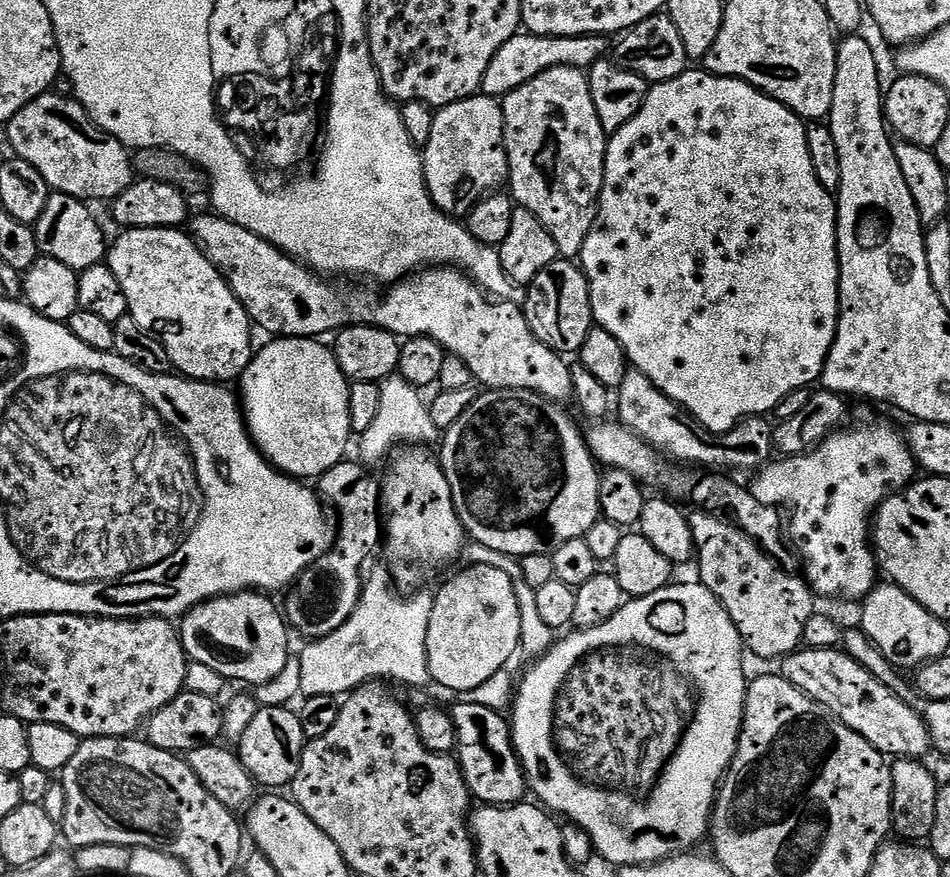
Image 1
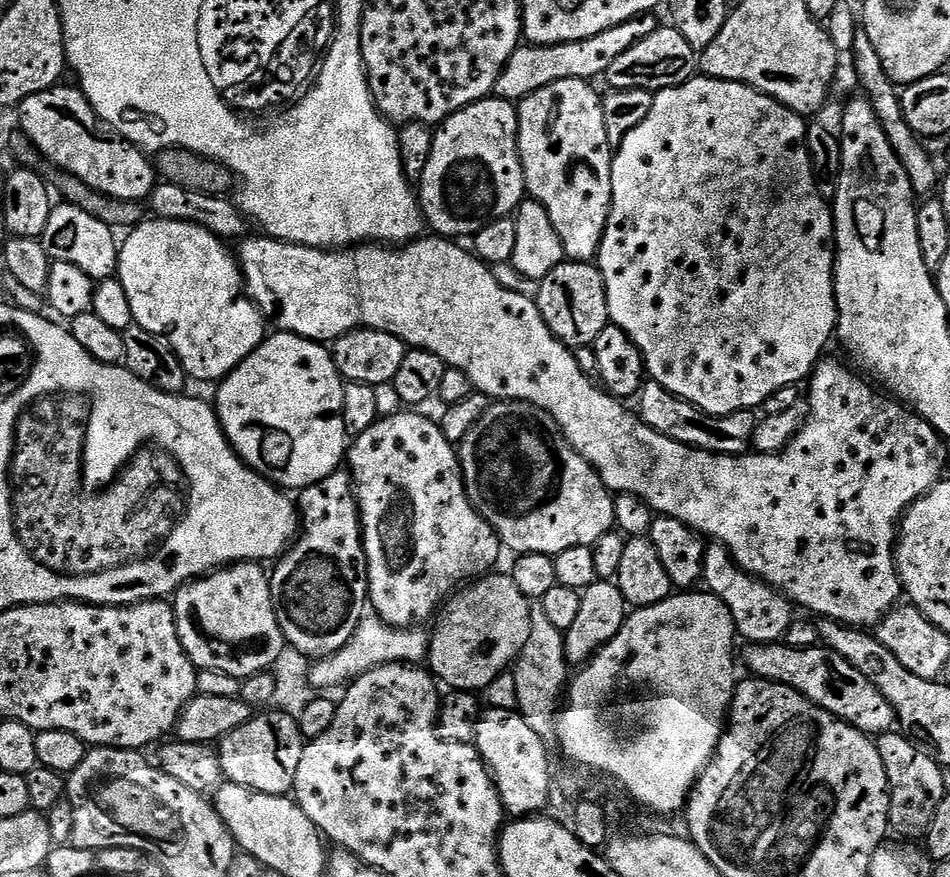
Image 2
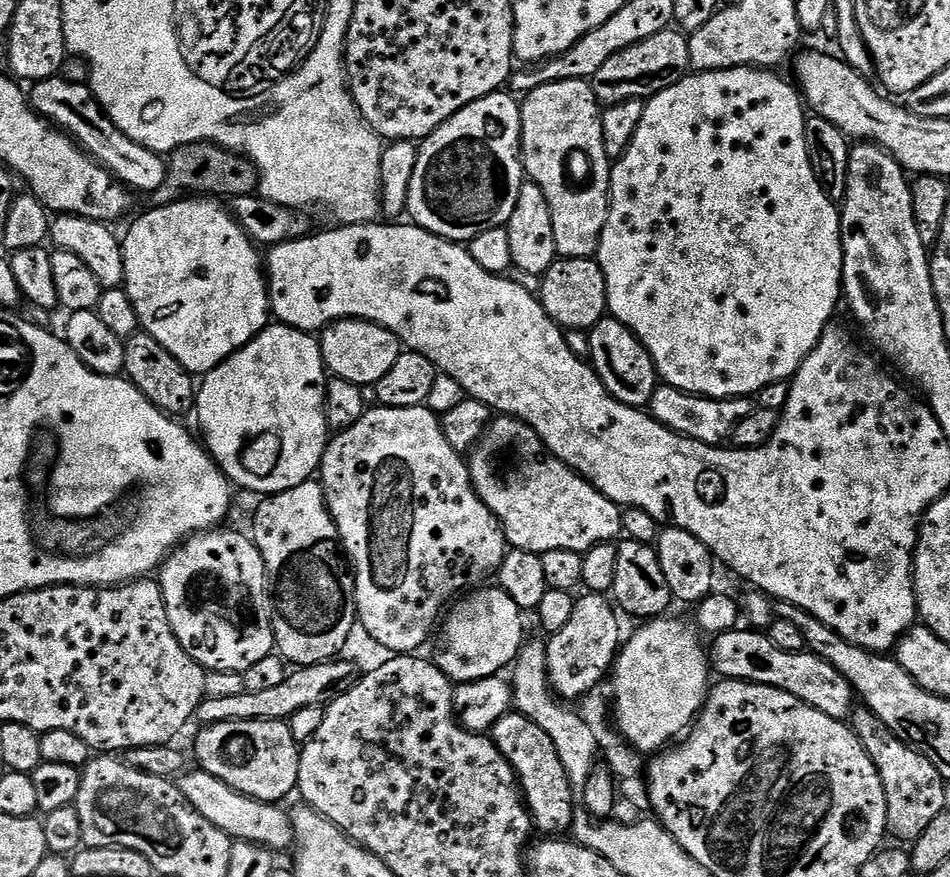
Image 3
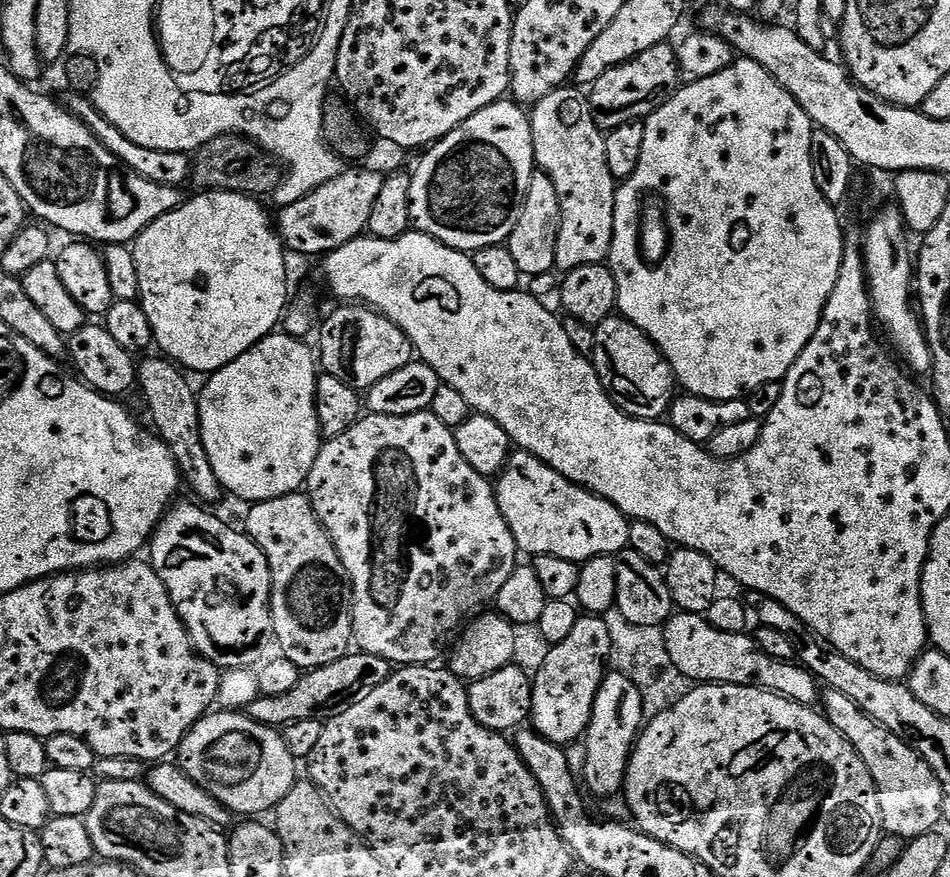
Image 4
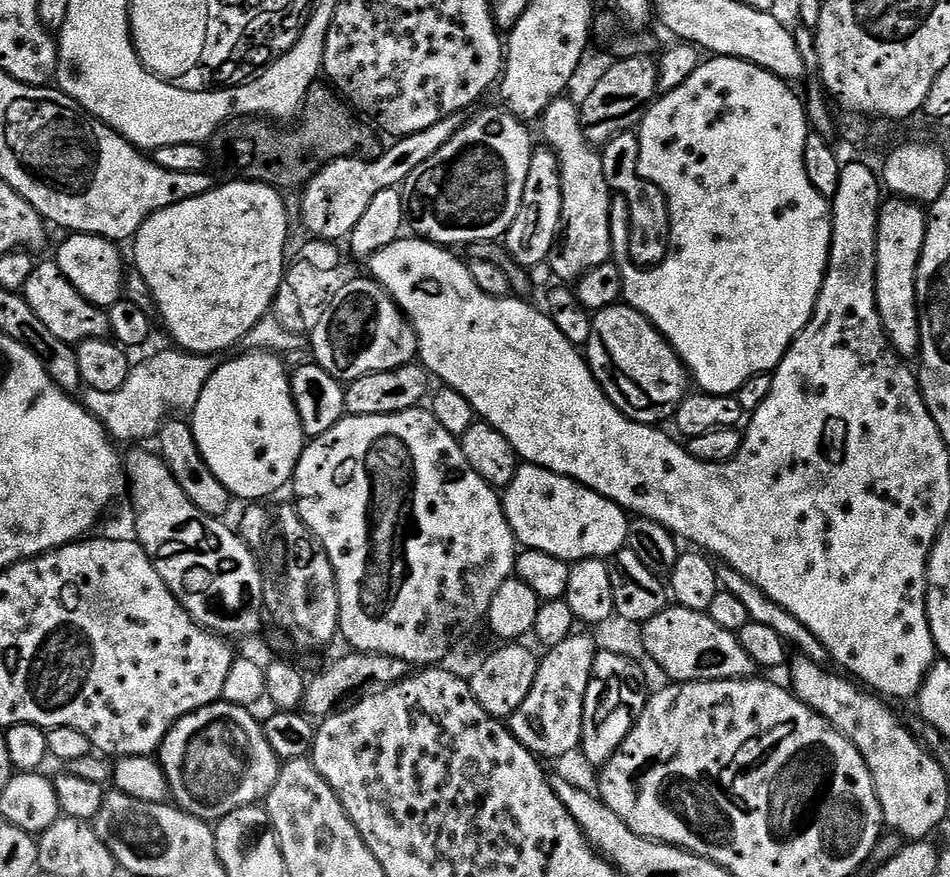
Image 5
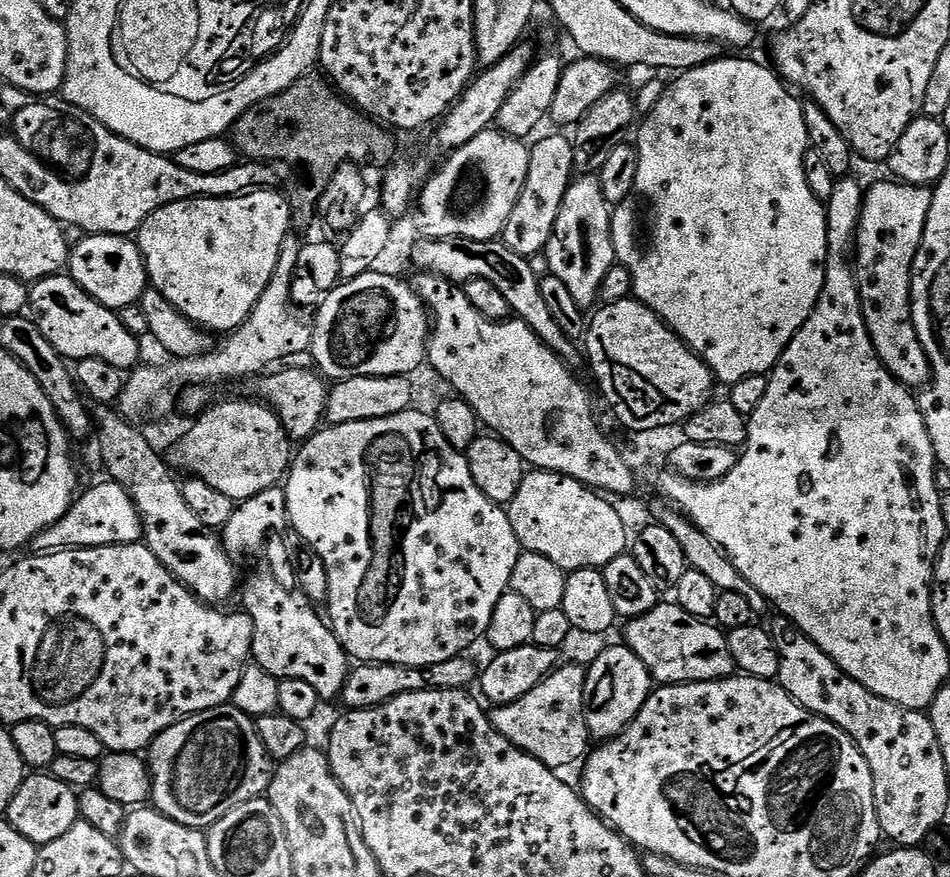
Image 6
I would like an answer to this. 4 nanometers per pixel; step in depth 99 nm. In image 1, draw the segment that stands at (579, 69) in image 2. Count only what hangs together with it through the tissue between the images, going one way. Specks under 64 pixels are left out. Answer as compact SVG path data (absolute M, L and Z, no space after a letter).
M517 34L490 58L490 66L486 70L486 78L482 78L480 92L485 96L503 98L509 96L518 86L538 78L551 68L578 68L588 70L593 64L605 59L610 52L609 37L598 36L534 36L531 34Z

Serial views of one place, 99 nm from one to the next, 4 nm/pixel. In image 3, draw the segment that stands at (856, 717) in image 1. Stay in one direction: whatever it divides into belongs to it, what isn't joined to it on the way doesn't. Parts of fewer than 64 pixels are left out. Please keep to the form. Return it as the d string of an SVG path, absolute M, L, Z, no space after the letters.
M724 630L719 633L716 645L710 648L710 668L717 677L725 680L741 680L751 684L761 684L794 694L804 704L816 708L835 720L844 720L853 711L854 693L850 685L832 666L805 650L787 652L768 639L760 630Z

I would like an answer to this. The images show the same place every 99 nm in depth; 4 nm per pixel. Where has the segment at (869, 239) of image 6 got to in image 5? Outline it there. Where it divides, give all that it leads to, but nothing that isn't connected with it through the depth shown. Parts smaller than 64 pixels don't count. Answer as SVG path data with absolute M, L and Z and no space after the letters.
M892 198L881 207L878 234L876 235L876 309L882 318L884 332L888 343L896 349L897 356L915 357L920 350L920 315L916 305L916 271L922 254L922 246L928 229L928 218L921 205L911 200Z

